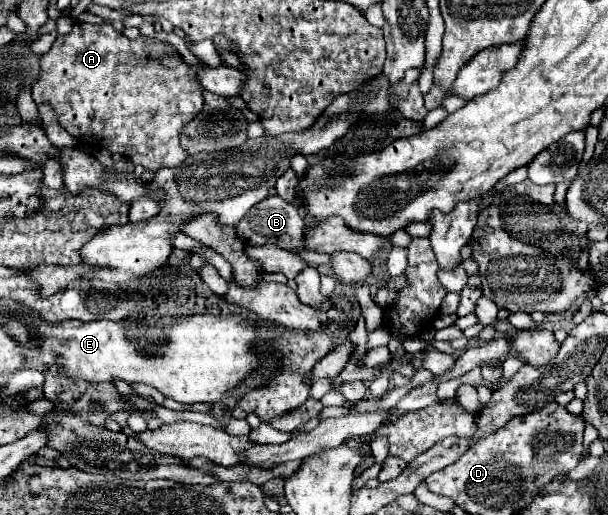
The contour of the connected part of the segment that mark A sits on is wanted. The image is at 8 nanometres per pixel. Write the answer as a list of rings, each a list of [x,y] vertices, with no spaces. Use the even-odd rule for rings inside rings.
[[[77,22],[71,32],[59,36],[43,56],[43,82],[35,82],[33,100],[37,104],[49,104],[55,110],[59,126],[73,138],[95,148],[107,148],[113,154],[123,154],[131,158],[131,162],[145,166],[145,170],[155,172],[159,168],[181,166],[187,158],[179,146],[179,130],[183,122],[193,118],[199,106],[203,106],[203,86],[199,82],[199,66],[187,64],[173,44],[169,44],[167,50],[157,38],[139,36],[129,40],[109,24]]]

